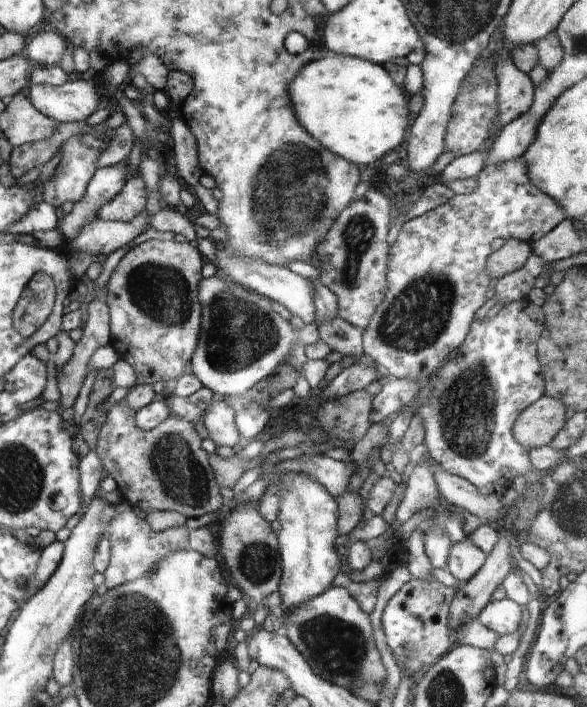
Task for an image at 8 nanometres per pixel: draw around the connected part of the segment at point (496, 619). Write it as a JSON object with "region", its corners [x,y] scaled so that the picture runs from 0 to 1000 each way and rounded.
{"region":[[[862,844],[855,849],[831,851],[821,860],[813,876],[818,883],[823,883],[848,900],[862,900],[862,897],[882,891],[888,874],[888,857]]]}

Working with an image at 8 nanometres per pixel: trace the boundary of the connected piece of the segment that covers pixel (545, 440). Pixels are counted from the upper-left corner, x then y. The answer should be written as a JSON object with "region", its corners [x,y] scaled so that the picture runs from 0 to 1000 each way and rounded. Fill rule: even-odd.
{"region":[[[934,559],[911,566],[879,590],[879,625],[898,638],[937,628],[947,614],[963,604],[964,579],[957,569]]]}

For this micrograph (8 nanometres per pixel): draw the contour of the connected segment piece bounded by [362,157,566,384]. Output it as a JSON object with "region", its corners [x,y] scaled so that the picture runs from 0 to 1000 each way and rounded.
{"region":[[[891,222],[853,233],[831,232],[811,252],[814,263],[807,272],[773,274],[758,289],[750,287],[743,294],[690,314],[664,349],[658,421],[617,468],[617,495],[659,529],[678,537],[724,543],[767,498],[790,484],[809,453],[811,438],[830,426],[828,412],[836,393],[828,385],[828,373],[845,337],[906,345],[964,310],[957,294],[951,294],[951,289],[903,255]]]}

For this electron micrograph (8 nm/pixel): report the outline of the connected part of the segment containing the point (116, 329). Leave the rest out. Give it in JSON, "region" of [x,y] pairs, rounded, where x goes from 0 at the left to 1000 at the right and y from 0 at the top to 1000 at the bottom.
{"region":[[[254,338],[221,351],[194,379],[181,405],[181,430],[189,455],[186,488],[198,495],[203,509],[215,511],[228,521],[235,545],[261,545],[302,536],[313,528],[315,516],[325,512],[341,472],[337,402],[346,395],[342,382],[351,369],[336,347],[320,339],[310,344],[298,338]]]}

